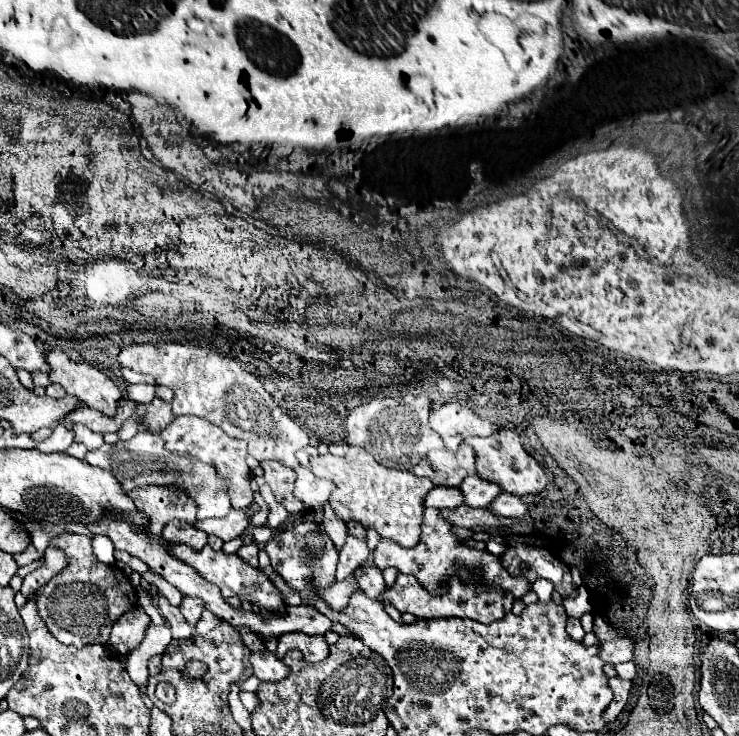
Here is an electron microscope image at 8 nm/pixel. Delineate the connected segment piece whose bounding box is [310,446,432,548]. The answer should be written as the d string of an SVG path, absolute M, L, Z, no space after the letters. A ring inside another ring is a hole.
M350 446L350 454L336 458L332 454L310 458L312 472L318 478L328 478L336 484L334 494L330 496L330 506L340 520L358 522L366 530L376 530L382 538L389 538L405 548L413 548L420 540L422 524L422 498L432 490L428 478L418 478L412 472L392 470L378 464L364 448Z

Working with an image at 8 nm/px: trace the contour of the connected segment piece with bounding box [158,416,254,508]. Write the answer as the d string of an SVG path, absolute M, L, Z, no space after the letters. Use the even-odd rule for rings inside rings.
M178 416L178 418L174 418L174 422L170 426L160 430L158 434L166 444L166 450L170 450L172 454L192 456L192 458L198 458L200 462L212 464L216 468L216 474L224 480L226 492L228 492L234 508L244 508L244 506L250 506L254 502L252 500L252 488L248 482L250 468L246 466L246 456L248 456L246 442L230 438L218 426L206 422L198 416Z

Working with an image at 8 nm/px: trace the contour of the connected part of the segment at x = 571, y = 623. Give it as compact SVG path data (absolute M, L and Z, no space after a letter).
M568 618L566 632L570 634L570 638L574 638L574 640L578 640L578 642L584 638L584 628L582 628L580 620L576 620L576 618Z

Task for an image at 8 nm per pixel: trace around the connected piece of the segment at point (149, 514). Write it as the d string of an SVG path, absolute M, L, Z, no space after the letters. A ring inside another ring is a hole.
M140 486L128 492L128 496L132 498L136 510L148 518L148 528L146 528L148 536L160 536L162 528L172 520L182 520L188 524L196 520L196 510L198 510L196 500L178 486Z

